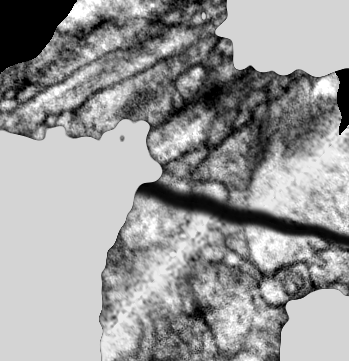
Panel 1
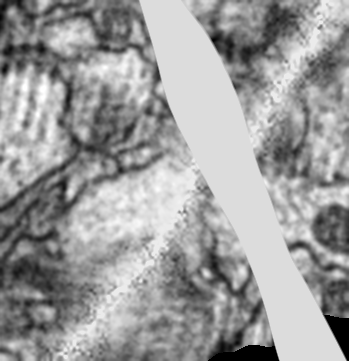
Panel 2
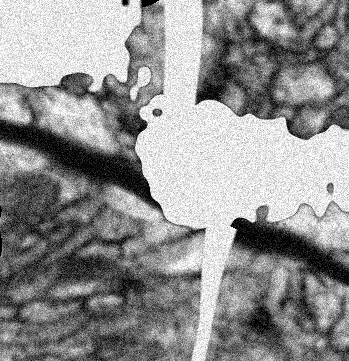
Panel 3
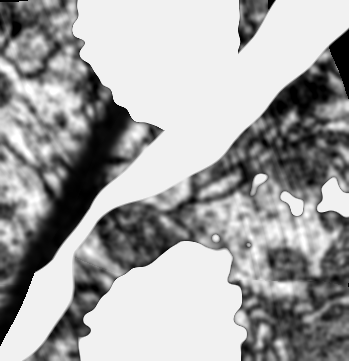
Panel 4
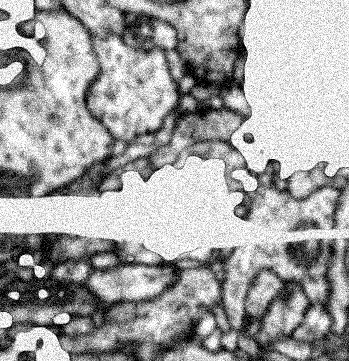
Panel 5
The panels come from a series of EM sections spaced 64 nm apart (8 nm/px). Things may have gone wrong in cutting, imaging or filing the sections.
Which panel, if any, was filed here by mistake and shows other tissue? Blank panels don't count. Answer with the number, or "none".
none

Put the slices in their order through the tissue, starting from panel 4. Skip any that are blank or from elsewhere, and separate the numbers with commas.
4, 2, 3, 5, 1

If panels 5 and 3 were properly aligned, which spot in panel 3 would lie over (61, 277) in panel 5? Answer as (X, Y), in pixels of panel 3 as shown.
(88, 256)

